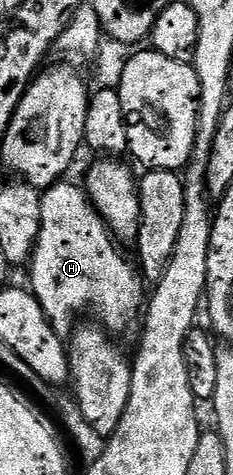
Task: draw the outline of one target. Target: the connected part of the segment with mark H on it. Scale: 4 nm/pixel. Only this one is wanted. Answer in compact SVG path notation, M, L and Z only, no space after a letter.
M57 182L43 189L40 198L42 222L38 230L36 245L32 251L28 276L32 279L30 291L42 306L52 329L62 338L71 337L83 312L89 312L93 321L99 322L109 333L124 332L132 323L141 319L146 308L146 281L131 259L120 253L117 243L100 213L89 200L87 192L79 183Z

